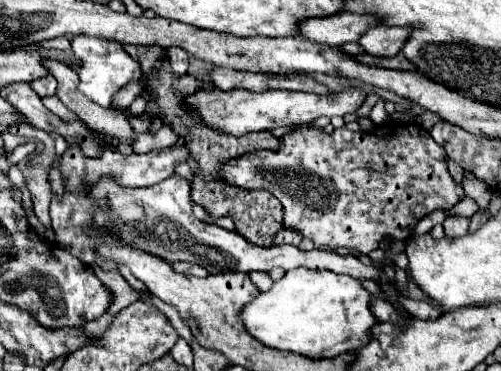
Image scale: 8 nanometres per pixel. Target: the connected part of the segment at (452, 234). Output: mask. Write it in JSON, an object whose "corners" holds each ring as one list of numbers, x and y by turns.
{"corners":[[449,216,449,218,443,222,443,230,445,230,445,236,447,236,449,240,467,234,467,226,469,226,469,218]]}

